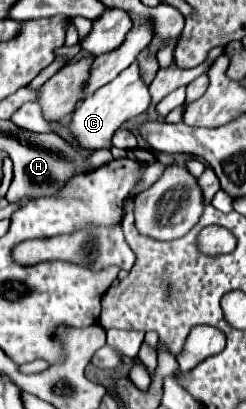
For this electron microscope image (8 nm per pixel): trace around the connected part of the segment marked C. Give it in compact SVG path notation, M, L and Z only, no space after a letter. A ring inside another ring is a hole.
M133 62L111 84L99 88L99 92L95 92L93 98L89 96L87 100L83 100L77 106L77 110L73 112L69 128L71 128L73 136L79 140L79 144L83 148L99 150L99 148L111 146L111 136L115 134L115 130L121 128L121 124L125 124L127 120L131 120L131 118L135 118L135 116L139 116L143 112L147 112L149 106L151 106L149 86L141 78L141 68L137 66L137 62Z

